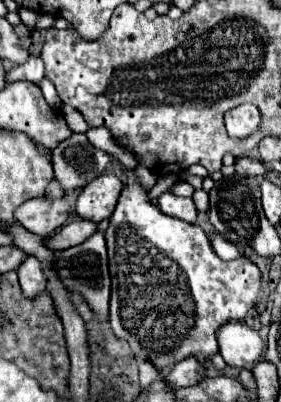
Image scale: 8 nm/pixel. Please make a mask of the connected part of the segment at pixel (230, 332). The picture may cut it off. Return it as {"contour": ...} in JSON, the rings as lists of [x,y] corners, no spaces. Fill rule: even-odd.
{"contour":[[[243,320],[223,324],[217,330],[217,342],[219,354],[229,366],[247,370],[251,370],[261,360],[265,348],[261,336],[253,328],[249,328]]]}

